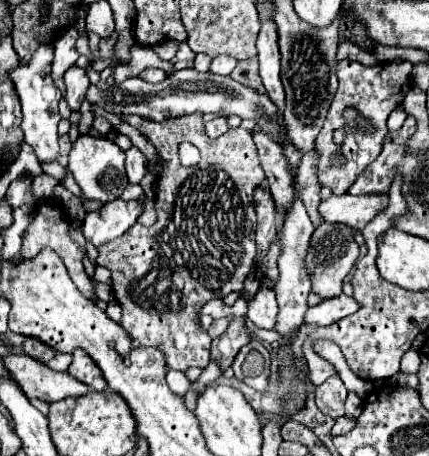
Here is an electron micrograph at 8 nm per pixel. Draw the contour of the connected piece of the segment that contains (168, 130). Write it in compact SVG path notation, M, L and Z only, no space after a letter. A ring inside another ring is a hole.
M202 113L182 115L176 119L166 119L162 123L142 119L138 115L126 115L128 125L136 127L158 151L162 159L162 175L158 177L158 191L154 197L156 223L150 227L134 225L126 235L106 243L98 249L96 265L108 267L112 271L112 289L122 307L122 327L130 331L130 337L136 345L158 347L164 353L166 365L170 369L186 371L190 367L206 367L210 361L210 335L200 325L200 309L214 297L224 297L230 291L242 291L244 279L254 265L254 231L256 231L256 209L254 209L254 191L260 185L266 185L266 175L258 163L256 145L252 133L228 131L218 139L210 139L204 131ZM190 141L202 153L202 159L194 167L182 167L178 163L178 143ZM162 271L166 273L162 279Z

